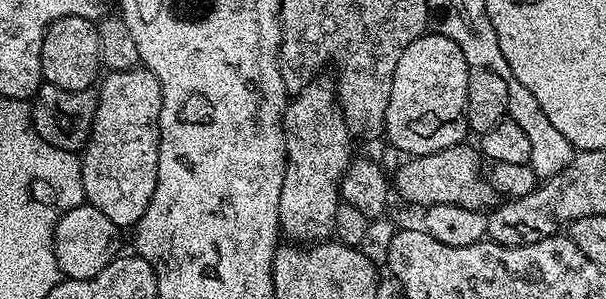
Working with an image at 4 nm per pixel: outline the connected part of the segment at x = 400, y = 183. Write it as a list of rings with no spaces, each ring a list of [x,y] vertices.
[[[474,144],[471,145],[454,145],[436,153],[404,160],[404,165],[396,171],[395,177],[393,173],[394,196],[396,193],[401,200],[408,201],[411,205],[419,205],[423,209],[437,203],[453,203],[453,207],[490,210],[496,204],[497,194],[485,176],[480,150]]]

